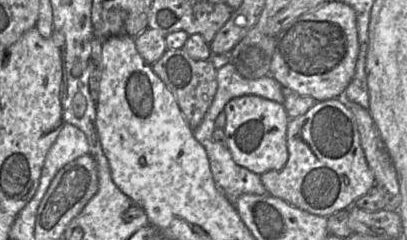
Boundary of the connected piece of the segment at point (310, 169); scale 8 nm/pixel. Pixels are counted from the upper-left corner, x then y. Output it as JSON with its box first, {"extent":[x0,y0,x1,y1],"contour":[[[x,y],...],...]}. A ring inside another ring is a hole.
{"extent":[260,98,375,217],"contour":[[[339,98],[318,101],[303,115],[290,118],[287,128],[287,147],[289,156],[285,166],[279,170],[263,173],[260,179],[268,194],[299,209],[328,217],[342,209],[349,209],[356,199],[375,186],[374,175],[361,146],[356,119]]]}

